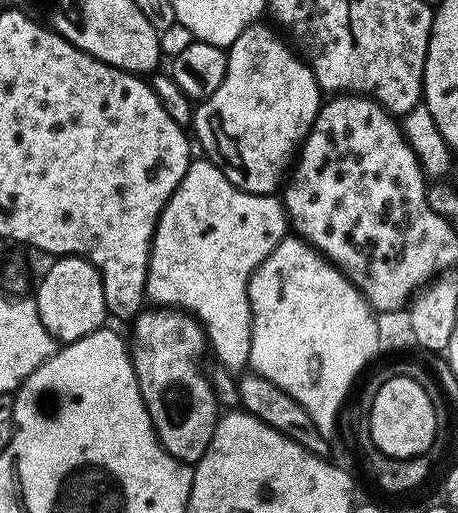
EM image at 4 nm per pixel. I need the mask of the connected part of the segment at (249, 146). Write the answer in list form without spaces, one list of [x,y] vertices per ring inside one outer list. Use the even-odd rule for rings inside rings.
[[[256,22],[248,26],[246,30],[239,35],[237,42],[233,42],[230,48],[226,49],[227,73],[221,82],[221,86],[217,86],[217,90],[213,90],[213,94],[209,94],[205,99],[198,101],[193,108],[193,136],[195,132],[196,137],[194,136],[194,139],[197,141],[197,144],[197,139],[199,139],[199,144],[203,147],[202,155],[219,167],[222,174],[225,174],[225,178],[227,178],[233,186],[239,187],[241,191],[253,195],[272,195],[272,193],[284,183],[285,177],[288,175],[289,169],[296,159],[303,139],[309,134],[309,130],[313,126],[313,122],[317,118],[321,107],[321,99],[319,100],[319,96],[321,97],[321,89],[317,81],[315,81],[315,75],[311,73],[311,65],[296,55],[292,45],[288,43],[270,23],[267,23],[268,25],[263,23],[264,22]]]

